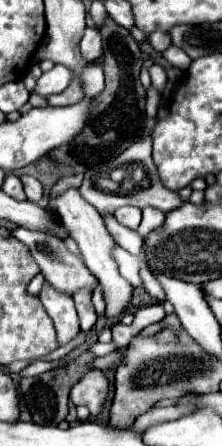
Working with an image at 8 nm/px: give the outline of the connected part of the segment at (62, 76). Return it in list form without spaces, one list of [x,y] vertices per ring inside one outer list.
[[[55,65],[51,71],[47,71],[39,77],[35,93],[49,97],[53,93],[65,91],[69,87],[69,83],[71,83],[71,69],[67,69],[65,65]]]

